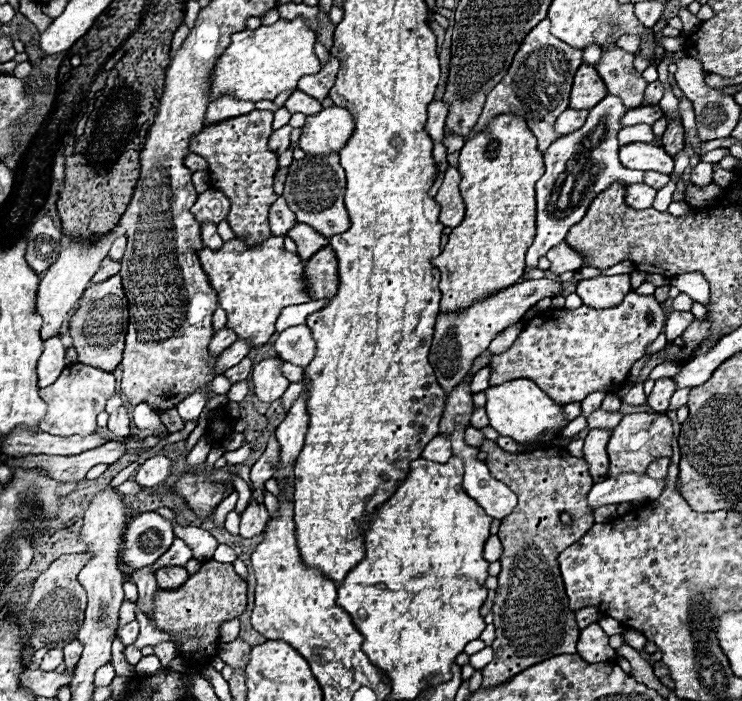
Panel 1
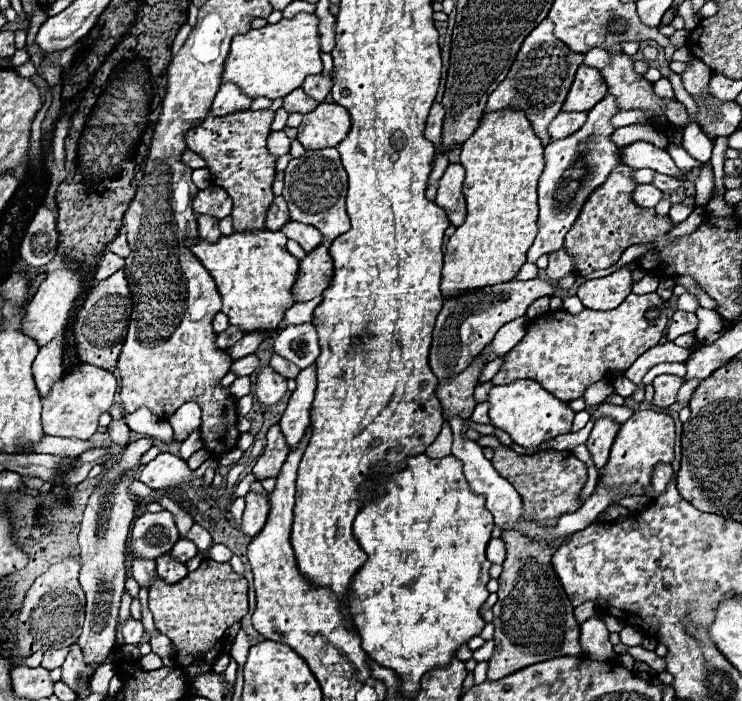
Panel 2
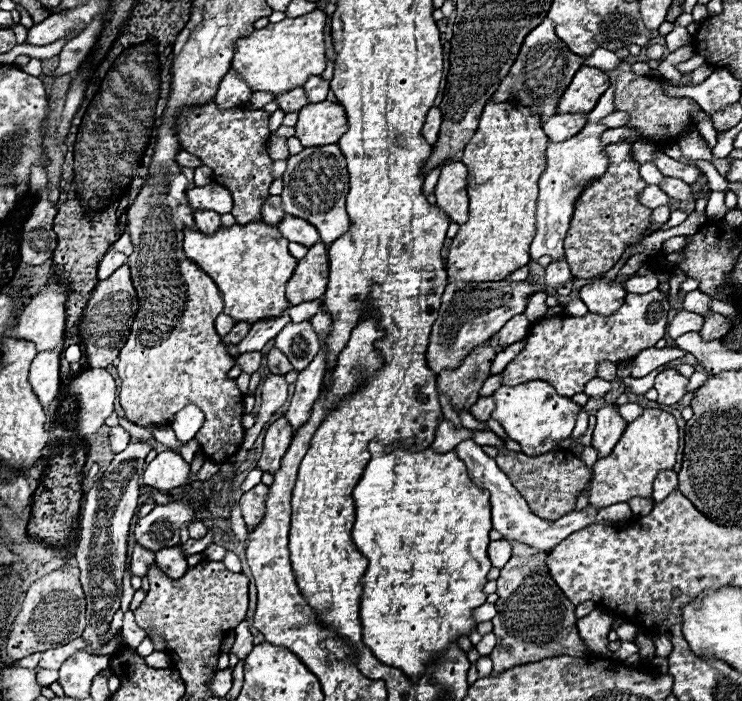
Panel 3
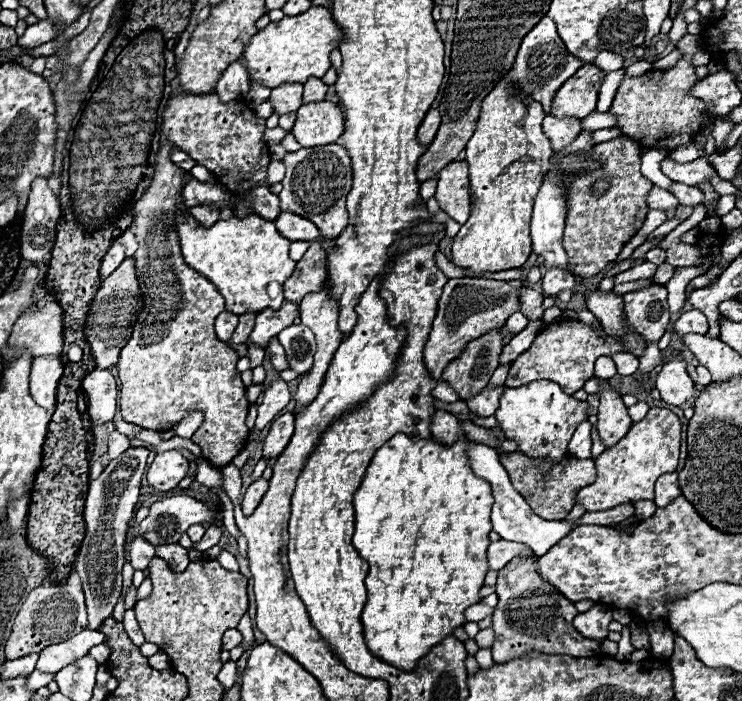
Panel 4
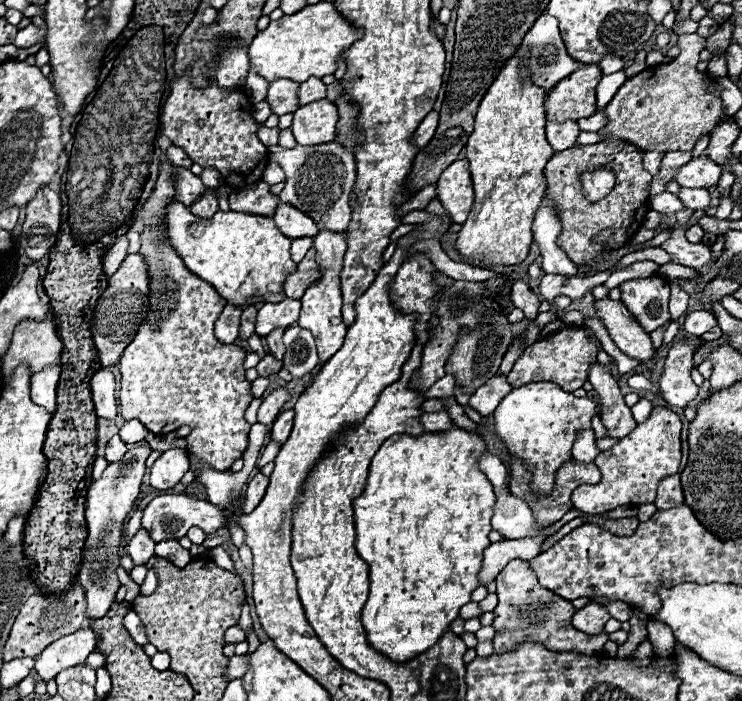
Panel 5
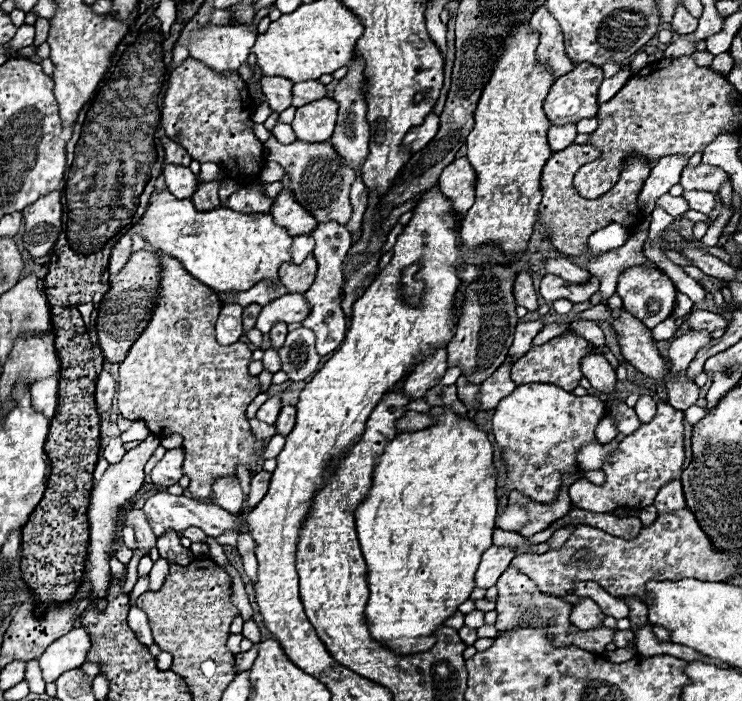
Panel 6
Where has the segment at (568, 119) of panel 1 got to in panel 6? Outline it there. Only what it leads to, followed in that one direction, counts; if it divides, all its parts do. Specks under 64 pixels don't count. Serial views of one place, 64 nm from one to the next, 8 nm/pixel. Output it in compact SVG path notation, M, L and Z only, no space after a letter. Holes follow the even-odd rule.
M564 124L564 126L550 126L548 130L548 144L552 152L560 152L568 148L576 138L576 124Z

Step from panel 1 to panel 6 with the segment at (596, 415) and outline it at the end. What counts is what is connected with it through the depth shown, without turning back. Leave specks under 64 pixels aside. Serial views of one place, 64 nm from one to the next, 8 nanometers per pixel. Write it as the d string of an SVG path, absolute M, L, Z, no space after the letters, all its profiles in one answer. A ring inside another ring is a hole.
M642 394L642 396L638 398L638 402L636 402L634 410L636 410L638 418L646 424L646 422L650 422L650 420L656 416L656 402L652 400L652 396Z

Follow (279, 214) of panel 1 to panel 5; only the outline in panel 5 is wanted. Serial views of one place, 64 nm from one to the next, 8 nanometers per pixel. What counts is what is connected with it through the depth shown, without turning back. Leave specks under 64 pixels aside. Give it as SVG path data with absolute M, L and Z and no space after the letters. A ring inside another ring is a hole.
M262 180L242 188L238 194L230 194L230 208L234 212L260 212L262 216L272 216L276 204L280 204L280 198L272 196L270 186Z

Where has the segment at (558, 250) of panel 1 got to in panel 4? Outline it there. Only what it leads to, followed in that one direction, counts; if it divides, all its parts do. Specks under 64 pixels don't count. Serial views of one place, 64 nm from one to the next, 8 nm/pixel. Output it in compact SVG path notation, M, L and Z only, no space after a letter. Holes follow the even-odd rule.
M548 270L542 276L542 292L544 292L544 296L556 296L562 290L574 290L576 287L575 277L571 272Z

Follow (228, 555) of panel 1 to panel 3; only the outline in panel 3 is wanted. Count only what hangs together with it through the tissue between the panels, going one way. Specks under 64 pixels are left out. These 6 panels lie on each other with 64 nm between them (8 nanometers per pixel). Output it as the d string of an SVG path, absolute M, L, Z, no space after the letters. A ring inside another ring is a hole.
M212 544L210 548L206 548L202 552L202 560L218 560L220 562L224 558L224 554L226 554L226 548L222 548L218 544Z

